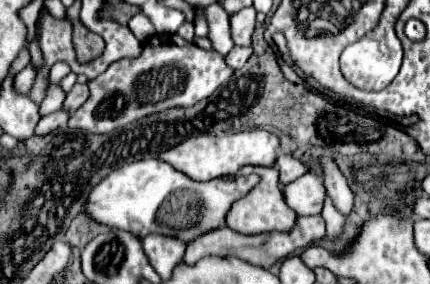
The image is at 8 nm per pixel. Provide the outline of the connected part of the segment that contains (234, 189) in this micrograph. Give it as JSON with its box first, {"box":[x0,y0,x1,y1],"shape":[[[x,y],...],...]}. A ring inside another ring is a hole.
{"box":[84,159,256,243],"shape":[[[140,159],[136,163],[124,163],[124,167],[118,167],[106,175],[106,179],[102,179],[90,191],[84,213],[96,223],[130,231],[140,239],[150,233],[162,233],[176,235],[190,243],[198,235],[220,227],[232,203],[236,199],[242,199],[256,183],[256,175],[234,179],[220,177],[198,183],[164,161]]]}

